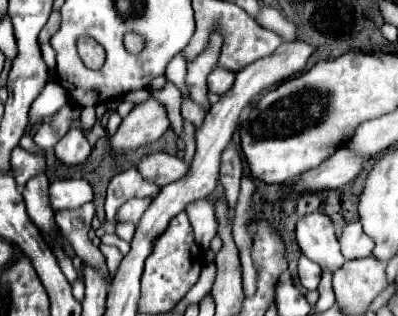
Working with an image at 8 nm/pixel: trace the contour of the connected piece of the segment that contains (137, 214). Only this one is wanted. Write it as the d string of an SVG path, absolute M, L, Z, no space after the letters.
M134 198L125 203L125 206L119 210L117 214L117 220L123 222L123 220L133 220L135 224L139 223L145 210L149 207L152 202L152 198L138 199Z

